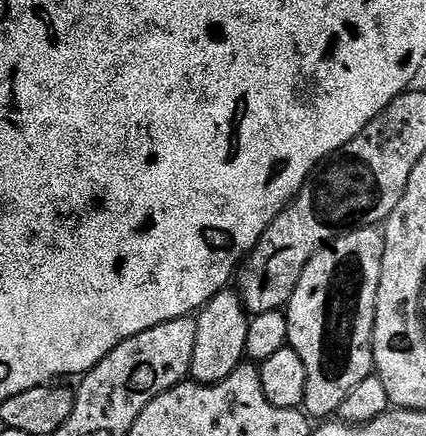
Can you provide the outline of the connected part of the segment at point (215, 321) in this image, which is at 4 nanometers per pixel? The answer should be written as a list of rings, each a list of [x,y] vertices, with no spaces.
[[[226,288],[220,290],[216,296],[201,307],[196,315],[197,335],[195,336],[195,356],[191,356],[189,378],[201,386],[214,386],[235,368],[239,368],[246,361],[247,328],[250,315],[243,309],[236,289]]]

